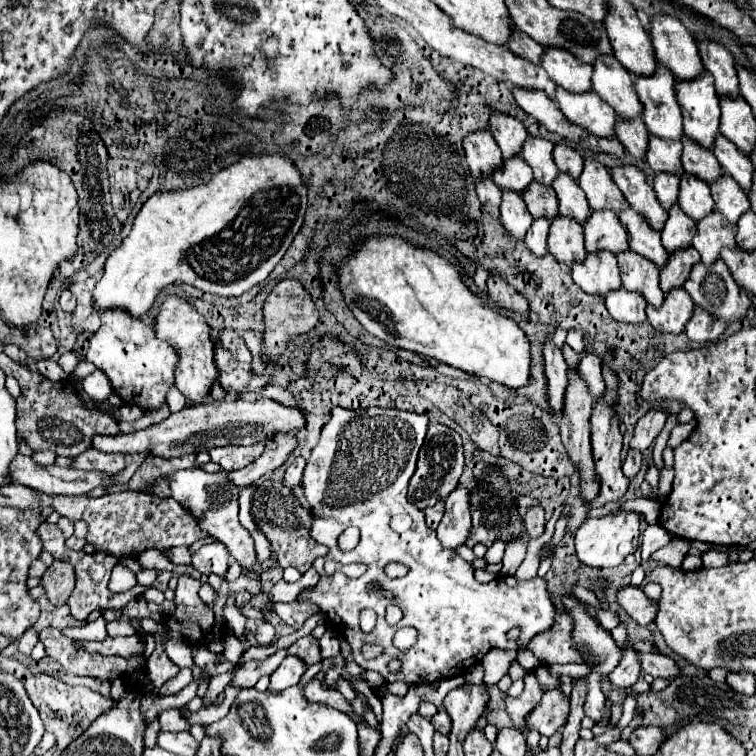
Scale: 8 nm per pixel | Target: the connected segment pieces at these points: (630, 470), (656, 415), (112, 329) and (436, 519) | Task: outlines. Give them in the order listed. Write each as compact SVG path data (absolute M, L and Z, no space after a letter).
M628 450L628 456L626 456L624 464L622 464L626 478L634 478L636 472L640 470L640 464L642 464L642 454L634 452L634 450Z
M656 408L656 410L648 410L636 424L634 428L634 438L630 442L630 448L636 448L640 452L648 450L654 442L654 438L660 434L660 430L664 428L664 422L668 418L668 410L666 408Z
M110 308L110 312L98 312L100 328L90 338L86 360L102 370L114 392L126 402L146 410L160 408L166 402L166 392L174 384L174 366L178 364L176 350L154 336L154 328L130 316L126 310Z
M440 500L438 504L430 506L430 508L424 508L424 514L426 514L426 524L428 528L436 528L442 520L442 514L444 514L444 502Z

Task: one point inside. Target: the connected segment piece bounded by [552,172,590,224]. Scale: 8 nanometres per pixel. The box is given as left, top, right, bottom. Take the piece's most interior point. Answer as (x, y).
(573, 203)

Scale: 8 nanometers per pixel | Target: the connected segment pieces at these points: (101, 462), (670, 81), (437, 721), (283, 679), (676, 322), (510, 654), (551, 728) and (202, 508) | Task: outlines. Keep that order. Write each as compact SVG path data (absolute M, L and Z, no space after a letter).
M94 448L76 456L76 462L74 462L74 468L92 468L92 470L112 472L112 474L120 472L124 466L126 466L126 456L104 454L104 452L98 452Z
M658 64L658 72L654 72L654 76L636 78L634 90L644 106L642 118L648 132L660 138L680 140L682 112L674 94L674 74Z
M438 712L434 718L432 718L432 724L436 730L440 730L444 736L450 734L450 716L446 716L446 712Z
M286 656L284 662L278 666L278 670L272 674L270 688L272 690L284 690L300 682L302 674L306 672L306 664L298 656Z
M674 288L674 292L668 292L662 308L654 308L648 304L646 314L650 324L658 332L670 332L670 334L680 334L684 332L686 322L692 316L694 302L690 300L690 294L684 288Z
M496 650L492 656L486 656L482 660L484 684L498 684L498 680L508 674L508 668L516 660L516 654L516 650Z
M550 690L544 694L542 702L528 716L528 730L536 728L542 736L552 736L562 724L566 724L570 714L570 698L560 690Z
M190 468L190 470L176 470L168 474L170 488L172 488L172 498L178 500L194 518L198 518L200 528L226 544L230 550L232 558L242 566L242 570L250 570L254 574L262 574L264 570L274 566L274 556L270 556L264 562L258 562L256 550L254 550L254 540L250 532L240 524L238 520L238 486L230 484L228 472L220 470L214 474L204 472L202 468Z

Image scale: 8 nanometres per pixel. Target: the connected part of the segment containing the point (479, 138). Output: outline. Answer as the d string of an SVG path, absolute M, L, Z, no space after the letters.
M486 130L470 132L470 136L462 140L462 146L466 152L466 162L474 178L492 176L492 172L500 168L502 154L498 144L494 144L494 138L490 136L490 132Z

